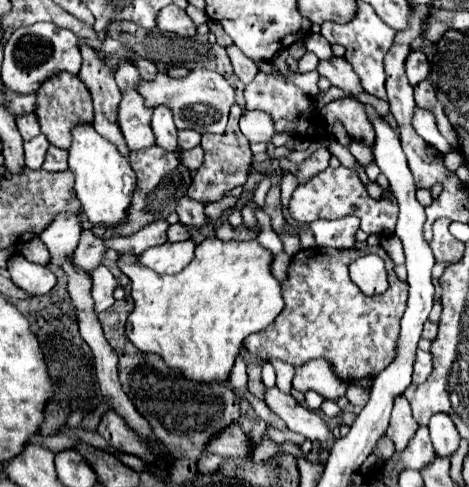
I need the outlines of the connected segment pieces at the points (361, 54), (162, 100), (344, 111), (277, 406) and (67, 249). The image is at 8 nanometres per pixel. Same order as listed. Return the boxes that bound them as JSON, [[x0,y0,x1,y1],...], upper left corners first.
[[322,2,396,100],[136,68,236,134],[320,96,376,146],[264,386,330,442],[40,214,80,266]]

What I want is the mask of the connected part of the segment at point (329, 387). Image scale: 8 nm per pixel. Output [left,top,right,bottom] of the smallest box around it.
[292,360,348,400]

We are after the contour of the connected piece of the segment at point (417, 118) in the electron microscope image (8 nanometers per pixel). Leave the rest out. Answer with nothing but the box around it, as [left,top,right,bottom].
[412,106,452,154]

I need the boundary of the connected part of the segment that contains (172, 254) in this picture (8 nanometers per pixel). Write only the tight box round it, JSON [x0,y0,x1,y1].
[140,240,196,274]

